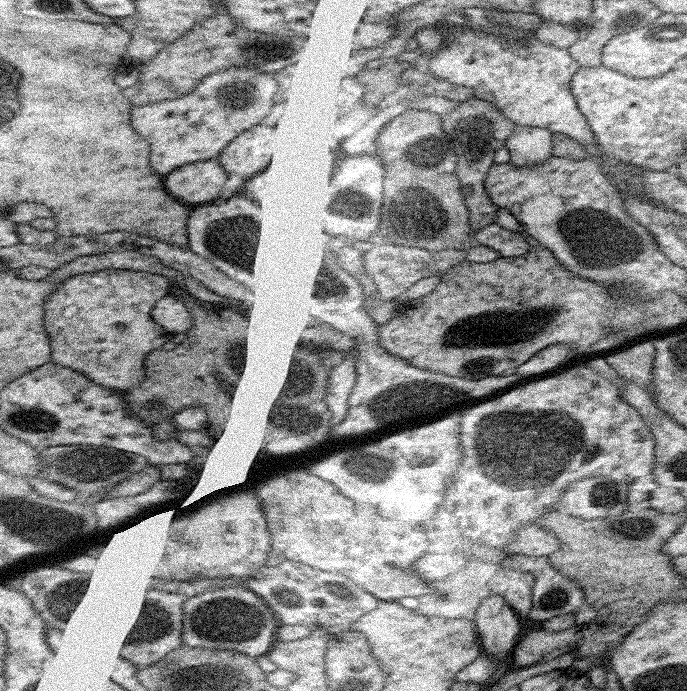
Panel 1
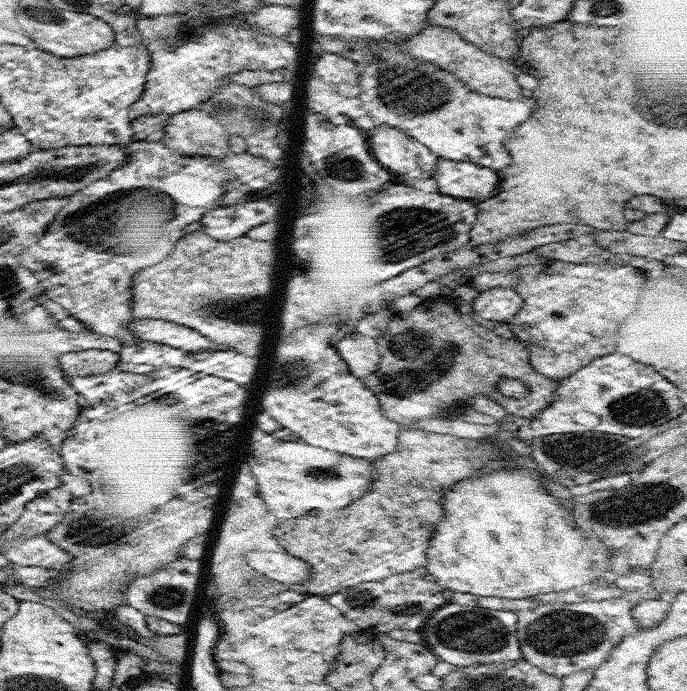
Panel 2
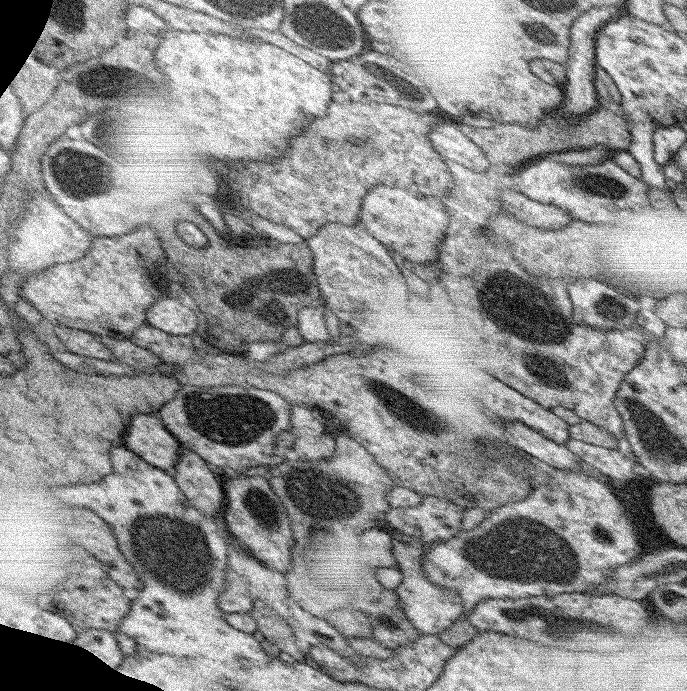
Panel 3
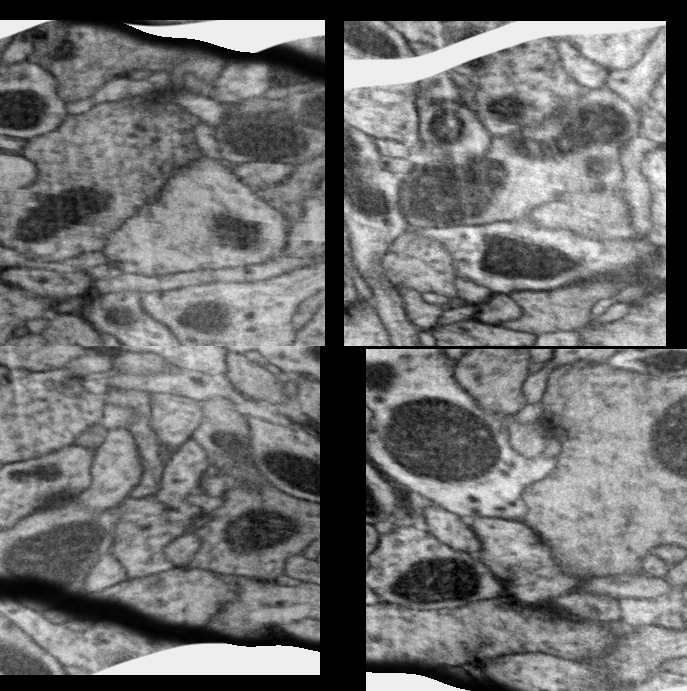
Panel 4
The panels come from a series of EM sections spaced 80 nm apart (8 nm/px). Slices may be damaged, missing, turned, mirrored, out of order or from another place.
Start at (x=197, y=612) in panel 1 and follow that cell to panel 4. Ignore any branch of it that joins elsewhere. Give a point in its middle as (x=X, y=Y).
(x=122, y=315)

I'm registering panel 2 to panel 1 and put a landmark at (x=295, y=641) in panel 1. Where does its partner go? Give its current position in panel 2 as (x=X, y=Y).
(x=406, y=644)

